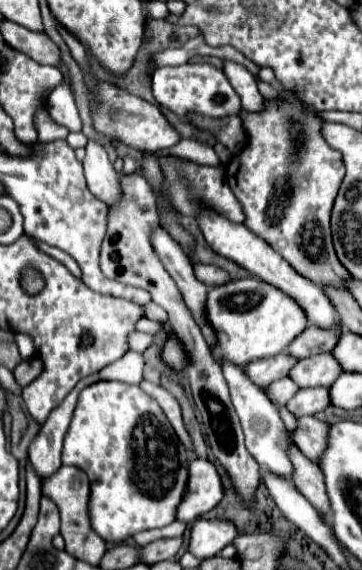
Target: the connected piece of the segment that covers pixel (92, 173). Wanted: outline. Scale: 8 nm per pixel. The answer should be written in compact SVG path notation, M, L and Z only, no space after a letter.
M88 140L86 158L84 158L84 176L88 182L88 190L102 200L106 206L114 204L118 196L122 196L122 186L118 184L118 172L112 168L108 154L102 144Z

